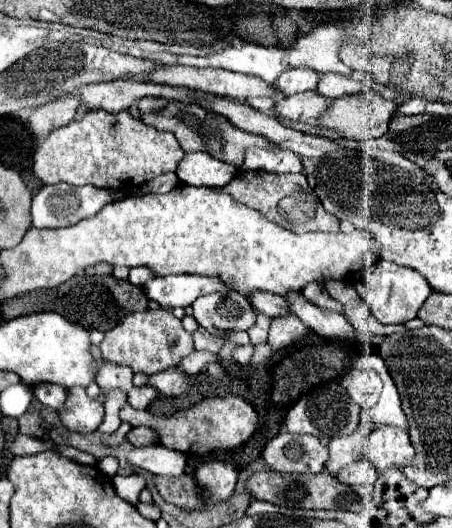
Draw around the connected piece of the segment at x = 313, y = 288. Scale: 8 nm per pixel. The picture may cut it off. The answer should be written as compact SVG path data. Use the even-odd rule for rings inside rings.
M316 283L306 285L306 287L302 289L302 293L306 295L308 301L312 301L312 303L318 305L318 307L324 307L324 309L332 309L332 311L344 313L342 305L340 305L336 299L332 299L332 297L328 295L328 291L324 289L324 285L316 285Z

